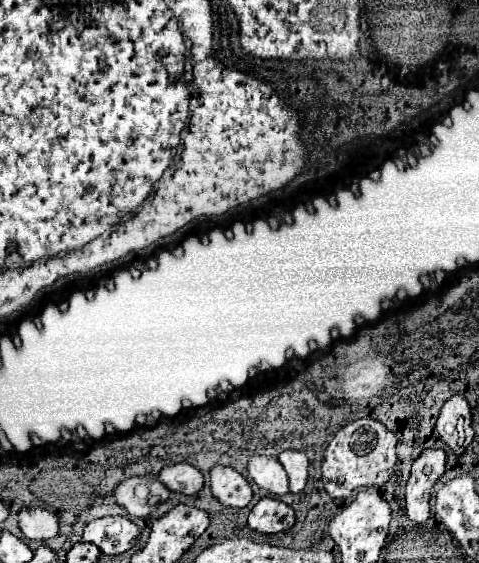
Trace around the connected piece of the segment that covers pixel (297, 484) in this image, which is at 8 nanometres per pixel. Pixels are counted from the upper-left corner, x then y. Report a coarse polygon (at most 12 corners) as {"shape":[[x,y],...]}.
{"shape":[[287,450],[279,462],[289,474],[291,492],[305,488],[309,460],[303,452]]}

